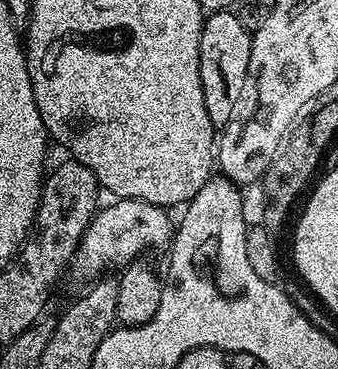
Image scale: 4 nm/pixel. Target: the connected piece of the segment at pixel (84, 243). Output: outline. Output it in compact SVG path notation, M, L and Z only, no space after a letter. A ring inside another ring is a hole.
M116 199L111 203L113 205L108 205L105 209L103 206L93 217L76 248L74 270L80 277L103 278L107 269L119 270L135 262L139 253L144 253L147 249L163 250L171 242L174 221L168 218L169 210L165 206L123 199Z

